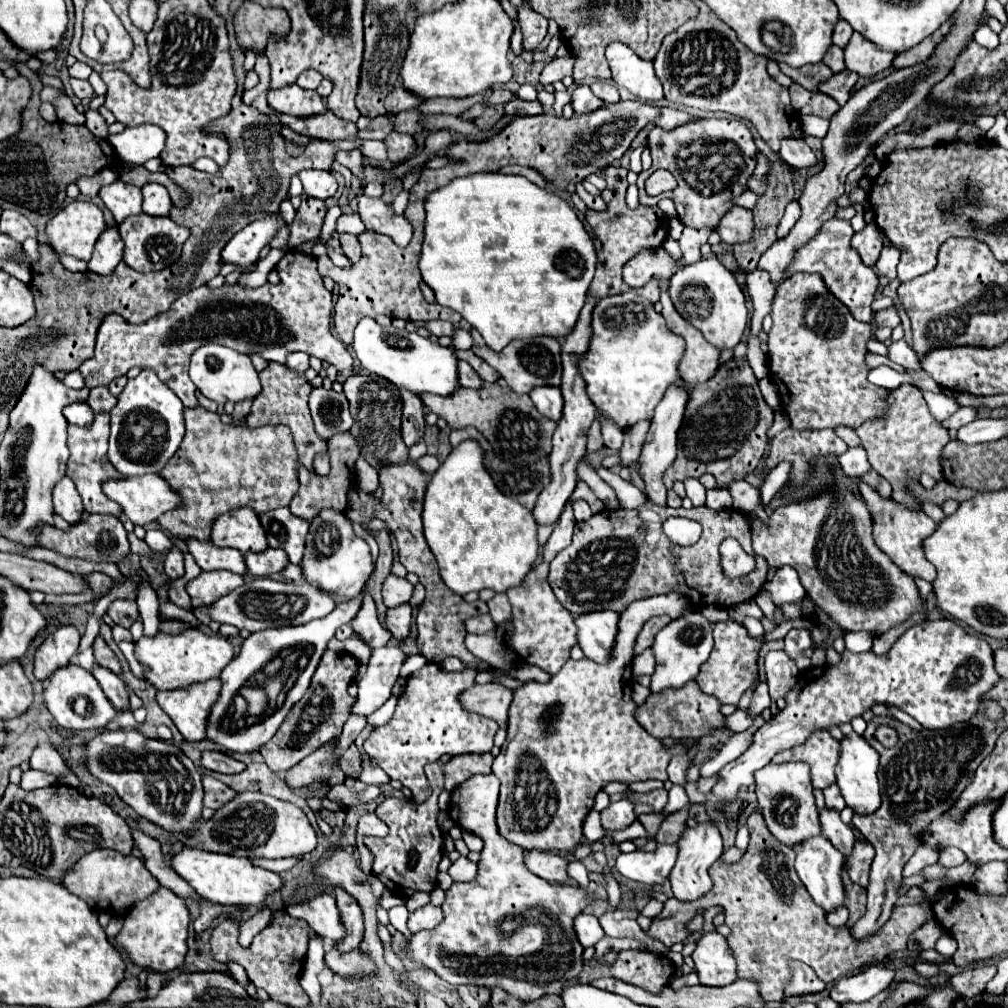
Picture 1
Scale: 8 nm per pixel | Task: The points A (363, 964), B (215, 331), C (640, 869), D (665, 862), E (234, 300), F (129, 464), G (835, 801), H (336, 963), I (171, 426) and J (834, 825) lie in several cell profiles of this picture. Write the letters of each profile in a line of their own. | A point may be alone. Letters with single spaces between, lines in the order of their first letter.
A H
B E
C D
F I
G
J

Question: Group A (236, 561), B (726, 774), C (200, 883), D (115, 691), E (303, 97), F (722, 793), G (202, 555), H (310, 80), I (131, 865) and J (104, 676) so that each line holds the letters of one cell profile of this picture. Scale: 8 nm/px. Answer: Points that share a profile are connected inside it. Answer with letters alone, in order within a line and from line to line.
A G
B F
C
D J
E
H
I

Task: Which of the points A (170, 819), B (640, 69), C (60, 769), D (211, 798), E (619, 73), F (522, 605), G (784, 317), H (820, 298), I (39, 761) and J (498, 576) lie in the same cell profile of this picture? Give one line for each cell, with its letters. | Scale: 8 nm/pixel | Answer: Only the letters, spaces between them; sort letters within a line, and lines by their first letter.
A
B E
C I
D
F
G H
J

